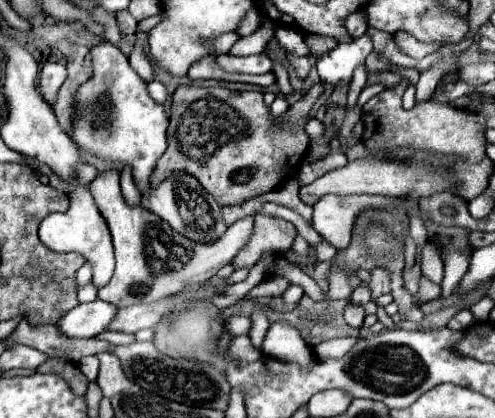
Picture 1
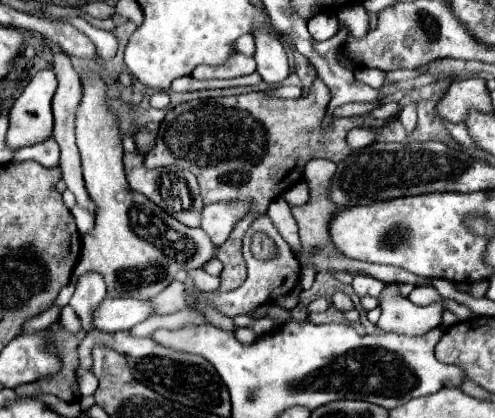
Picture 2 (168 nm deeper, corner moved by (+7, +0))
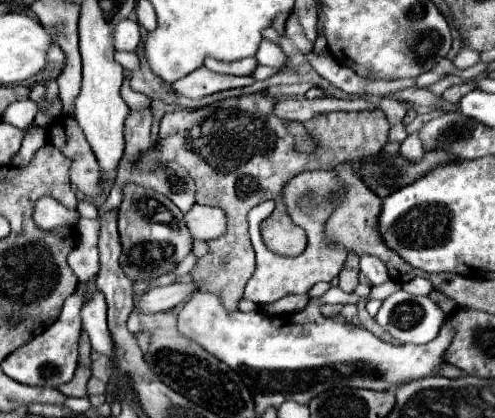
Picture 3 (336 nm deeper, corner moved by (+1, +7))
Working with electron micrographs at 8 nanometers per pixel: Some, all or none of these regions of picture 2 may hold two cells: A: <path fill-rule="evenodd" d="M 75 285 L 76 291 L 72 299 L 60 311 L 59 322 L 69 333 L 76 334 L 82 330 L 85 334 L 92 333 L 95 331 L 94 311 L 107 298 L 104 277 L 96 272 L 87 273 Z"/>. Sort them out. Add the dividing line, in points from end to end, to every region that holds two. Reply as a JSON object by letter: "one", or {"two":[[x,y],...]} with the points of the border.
{"A":{"two":[[68,305],[73,309],[83,329]]}}

